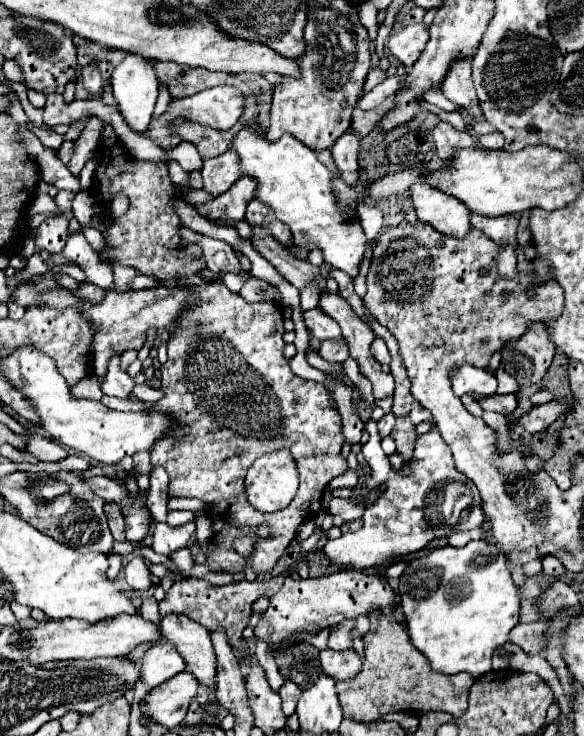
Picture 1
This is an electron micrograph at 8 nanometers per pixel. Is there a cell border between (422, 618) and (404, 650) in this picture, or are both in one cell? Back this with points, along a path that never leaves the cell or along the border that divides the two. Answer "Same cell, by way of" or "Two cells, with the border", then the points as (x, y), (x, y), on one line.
Two cells, with the border (402, 618), (404, 619), (412, 645), (422, 655), (426, 656), (426, 659), (430, 662), (430, 667), (434, 671), (444, 675), (468, 672), (475, 680)

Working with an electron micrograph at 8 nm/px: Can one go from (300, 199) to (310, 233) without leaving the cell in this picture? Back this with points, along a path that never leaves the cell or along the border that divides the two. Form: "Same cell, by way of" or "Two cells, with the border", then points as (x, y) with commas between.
Same cell, by way of (312, 214)

